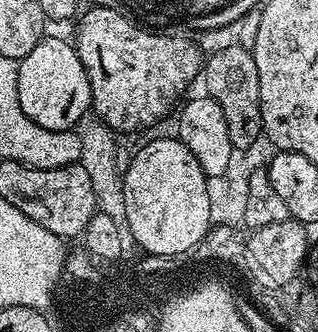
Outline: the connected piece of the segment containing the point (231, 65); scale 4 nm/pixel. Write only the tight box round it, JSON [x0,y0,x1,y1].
[201,43,264,150]

